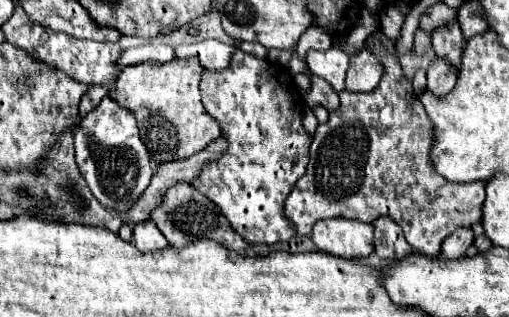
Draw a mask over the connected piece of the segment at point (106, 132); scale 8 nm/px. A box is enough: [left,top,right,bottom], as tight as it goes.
[75,98,153,214]

